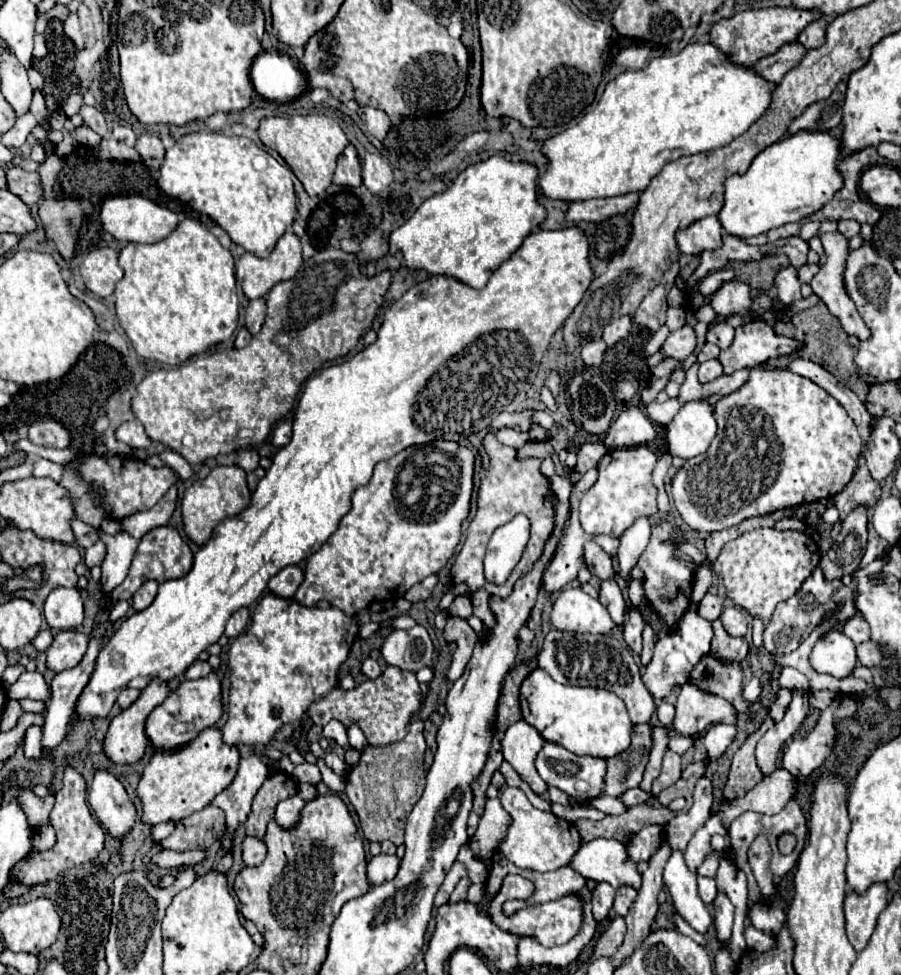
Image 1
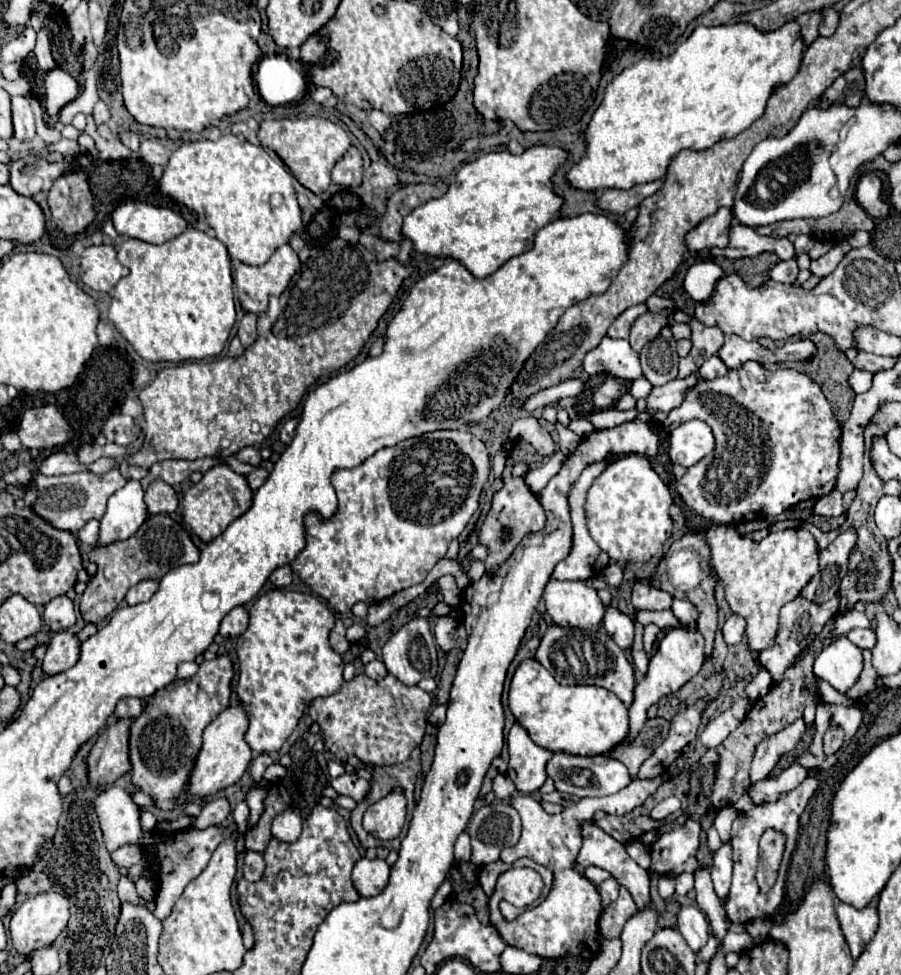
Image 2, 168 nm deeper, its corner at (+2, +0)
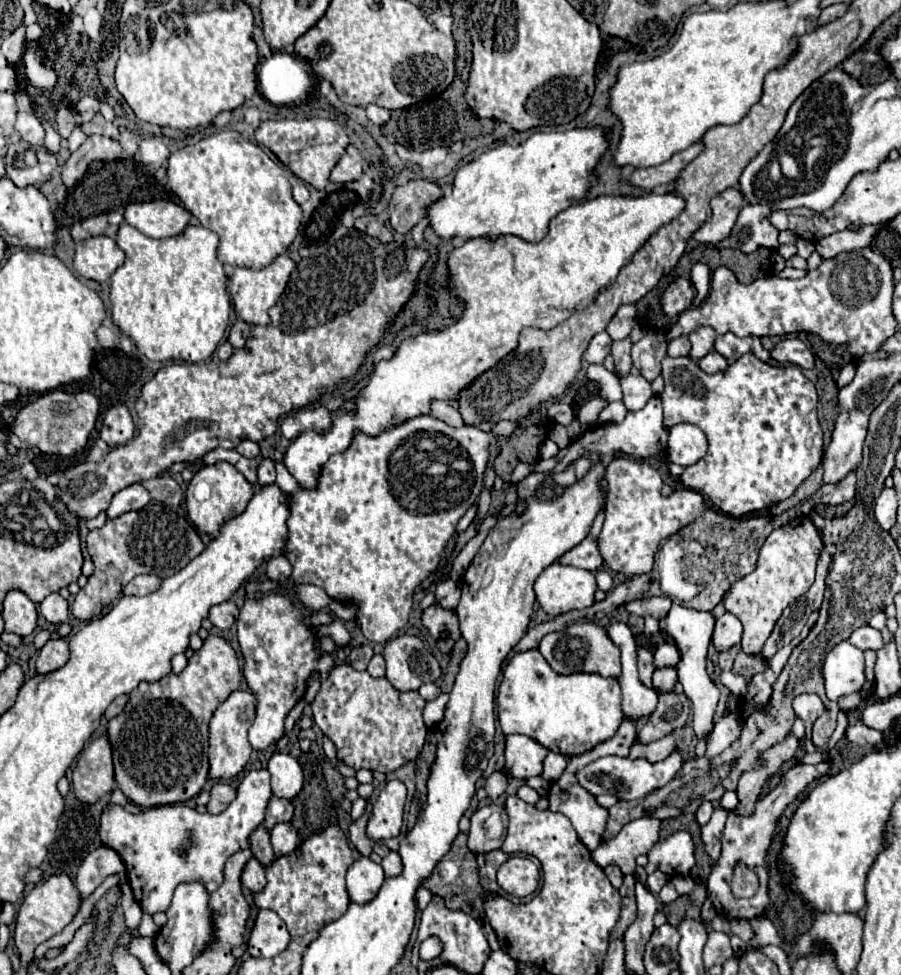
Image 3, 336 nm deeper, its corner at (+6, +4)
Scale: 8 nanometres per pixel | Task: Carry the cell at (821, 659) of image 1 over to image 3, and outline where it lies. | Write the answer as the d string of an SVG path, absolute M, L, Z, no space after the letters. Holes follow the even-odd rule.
M848 640L838 644L826 656L822 674L826 680L826 696L832 702L846 694L860 692L866 682L862 650L854 648Z

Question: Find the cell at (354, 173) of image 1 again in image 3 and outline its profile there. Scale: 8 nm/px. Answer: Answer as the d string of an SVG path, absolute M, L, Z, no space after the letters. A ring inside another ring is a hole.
M350 144L346 148L346 154L340 158L340 162L336 164L336 168L332 170L330 180L332 182L340 182L340 184L348 184L354 182L362 176L362 156L360 152Z

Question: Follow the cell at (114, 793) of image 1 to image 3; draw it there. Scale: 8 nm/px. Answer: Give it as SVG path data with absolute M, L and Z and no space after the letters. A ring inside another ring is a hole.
M252 770L246 774L246 778L238 786L236 800L220 814L200 814L194 808L188 808L184 804L168 804L158 808L145 809L140 814L130 814L122 806L106 806L102 810L102 822L100 822L100 840L104 846L116 850L126 866L126 878L132 886L134 900L140 904L144 912L154 916L156 912L166 912L172 894L178 884L182 882L200 882L204 884L206 892L214 892L224 882L224 862L238 850L244 850L250 846L250 834L262 824L264 812L268 806L268 800L272 796L270 790L270 772L268 770Z

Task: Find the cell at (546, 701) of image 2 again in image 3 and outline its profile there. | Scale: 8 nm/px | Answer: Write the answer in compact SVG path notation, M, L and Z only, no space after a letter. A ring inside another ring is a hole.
M538 650L514 654L498 692L498 720L504 734L526 734L562 756L584 754L614 736L622 724L622 692L616 678L576 672L558 674Z

